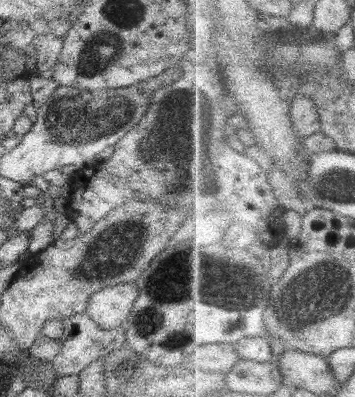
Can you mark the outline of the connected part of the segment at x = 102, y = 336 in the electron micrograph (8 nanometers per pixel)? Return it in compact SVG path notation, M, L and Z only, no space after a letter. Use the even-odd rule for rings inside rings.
M86 313L70 316L63 321L63 331L56 339L62 346L51 363L58 377L80 375L91 363L122 347L127 338L122 327L116 330L104 330L94 323Z

